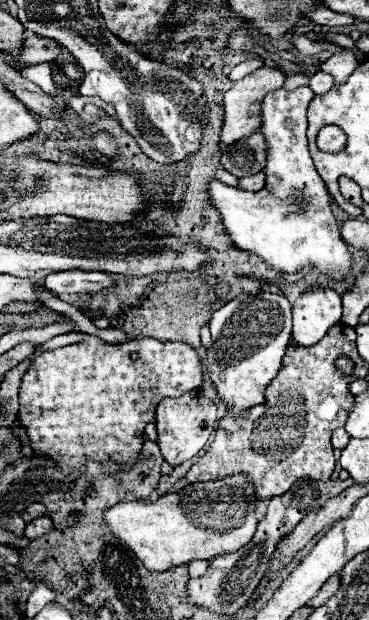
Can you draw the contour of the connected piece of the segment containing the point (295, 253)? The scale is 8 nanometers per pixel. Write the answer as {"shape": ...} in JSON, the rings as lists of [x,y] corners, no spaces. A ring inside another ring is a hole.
{"shape":[[[297,87],[295,91],[277,89],[265,95],[261,103],[261,133],[269,145],[265,189],[251,193],[221,181],[211,181],[209,195],[223,217],[229,237],[241,251],[257,253],[265,263],[285,273],[319,267],[327,277],[341,281],[351,271],[353,259],[339,235],[329,191],[317,175],[307,149],[307,107],[313,95],[315,93],[309,87]]]}

